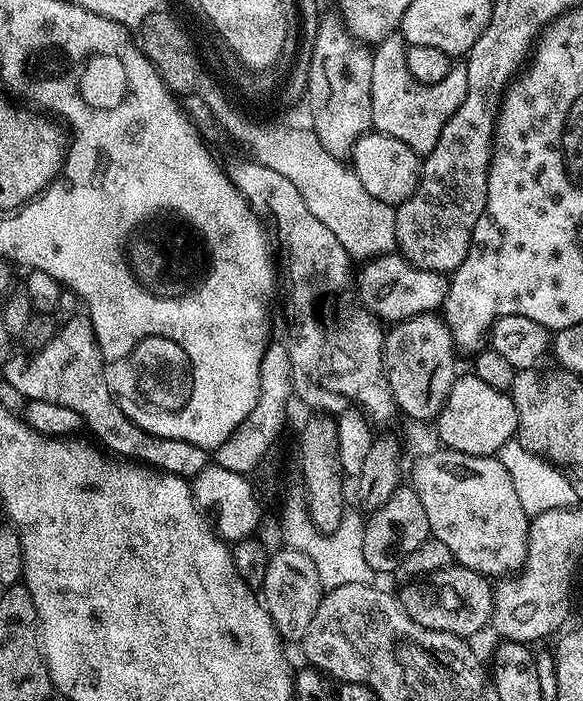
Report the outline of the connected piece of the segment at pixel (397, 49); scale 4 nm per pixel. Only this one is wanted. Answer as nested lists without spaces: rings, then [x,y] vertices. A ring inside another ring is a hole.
[[[393,34],[375,45],[372,52],[372,128],[386,134],[390,138],[398,138],[398,142],[406,142],[417,154],[427,154],[438,146],[438,134],[442,134],[442,126],[450,122],[454,110],[462,106],[462,98],[466,98],[468,89],[468,65],[464,62],[453,63],[450,74],[442,78],[442,82],[423,84],[412,76],[406,64],[408,45],[404,37]]]

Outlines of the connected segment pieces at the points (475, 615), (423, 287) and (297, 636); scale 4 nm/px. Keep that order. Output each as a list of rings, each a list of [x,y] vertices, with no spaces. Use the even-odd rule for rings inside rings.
[[[453,564],[403,586],[402,592],[398,594],[400,606],[409,618],[422,627],[472,638],[491,621],[493,585],[487,577],[469,568]]]
[[[399,254],[377,256],[361,268],[364,269],[358,272],[358,299],[381,322],[399,322],[436,314],[444,307],[449,282],[445,273],[413,268],[412,263]]]
[[[283,546],[271,553],[266,566],[266,578],[262,589],[262,603],[270,614],[277,634],[285,642],[300,642],[306,636],[310,622],[317,613],[319,602],[325,596],[326,589],[314,570],[314,562],[302,550]]]

